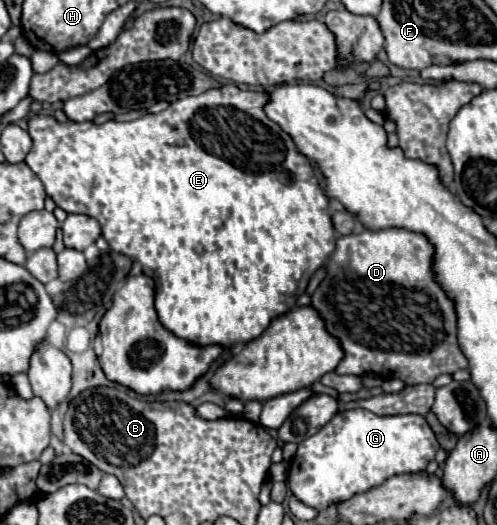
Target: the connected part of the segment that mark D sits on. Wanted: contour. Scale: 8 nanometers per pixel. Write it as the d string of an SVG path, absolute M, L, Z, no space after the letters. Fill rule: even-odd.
M364 229L362 233L352 233L352 235L346 235L346 237L338 237L336 251L332 253L332 257L328 261L328 275L320 283L320 287L312 293L312 307L318 309L320 317L326 321L328 331L334 337L338 337L338 341L342 343L342 349L344 349L344 359L336 367L338 375L366 375L366 373L372 373L372 375L378 375L382 379L402 379L406 385L418 385L418 383L432 383L442 373L452 375L458 369L468 369L468 359L464 357L464 353L458 345L458 339L456 339L456 331L458 331L456 305L446 295L442 285L436 281L432 259L434 259L434 245L428 241L428 237L422 235L422 233L408 231L408 229L376 229L376 231L374 229Z

